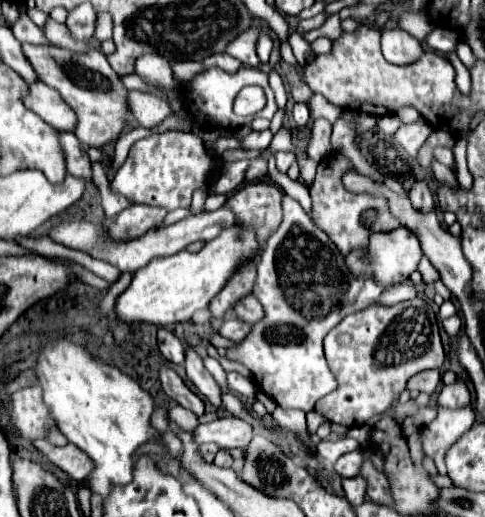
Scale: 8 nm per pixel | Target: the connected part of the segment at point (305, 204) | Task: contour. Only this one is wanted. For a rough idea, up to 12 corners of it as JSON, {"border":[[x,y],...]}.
{"border":[[274,152],[268,160],[268,173],[284,193],[296,199],[312,216],[308,188],[276,168]]}

